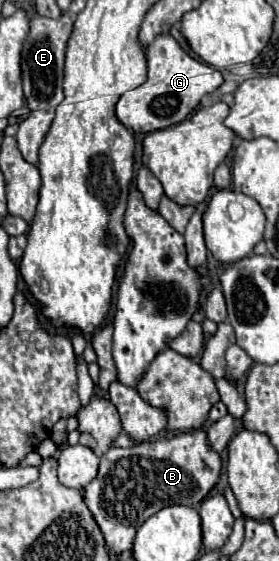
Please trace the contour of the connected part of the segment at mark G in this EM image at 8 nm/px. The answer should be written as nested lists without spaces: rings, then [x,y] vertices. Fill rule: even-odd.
[[[172,27],[170,35],[158,35],[158,39],[150,43],[146,49],[148,79],[140,87],[126,91],[116,103],[118,121],[134,133],[152,133],[184,121],[198,107],[204,95],[214,93],[224,83],[222,73],[200,61],[177,28]]]

